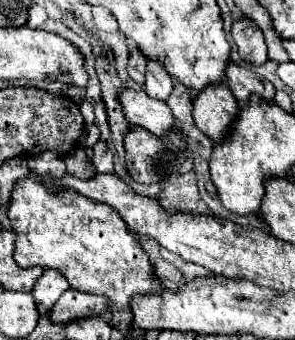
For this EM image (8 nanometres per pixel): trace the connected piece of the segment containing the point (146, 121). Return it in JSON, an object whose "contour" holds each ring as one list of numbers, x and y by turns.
{"contour":[[124,89,120,91,120,105,124,105,124,115,128,115,128,123,140,125,154,135,164,135,166,131,176,127,176,119,166,103,160,99,152,99,146,91,138,89]]}

